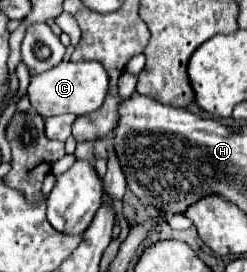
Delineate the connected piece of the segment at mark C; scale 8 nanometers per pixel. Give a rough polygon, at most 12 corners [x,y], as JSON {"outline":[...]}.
{"outline":[[61,62],[31,76],[27,96],[45,118],[101,108],[107,72]]}

